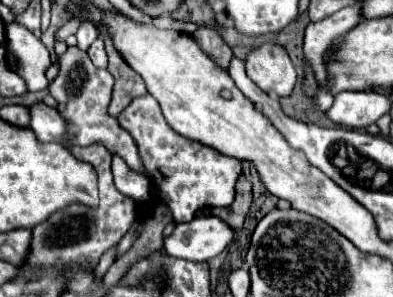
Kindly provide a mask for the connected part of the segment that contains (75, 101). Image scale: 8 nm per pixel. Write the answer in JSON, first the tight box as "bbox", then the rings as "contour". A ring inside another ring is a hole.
{"bbox":[50,46,146,176],"contour":[[[70,46],[62,56],[58,56],[58,66],[60,72],[54,78],[54,82],[50,84],[50,94],[58,100],[58,112],[70,122],[70,144],[74,146],[88,146],[94,142],[102,142],[112,154],[120,156],[126,160],[126,164],[138,172],[146,176],[144,164],[140,160],[136,142],[132,140],[130,132],[124,130],[116,118],[108,116],[106,108],[110,104],[110,94],[112,94],[112,86],[114,86],[114,78],[108,70],[100,70],[92,64],[92,60],[88,58],[88,54],[84,50],[80,50],[78,46]]]}

